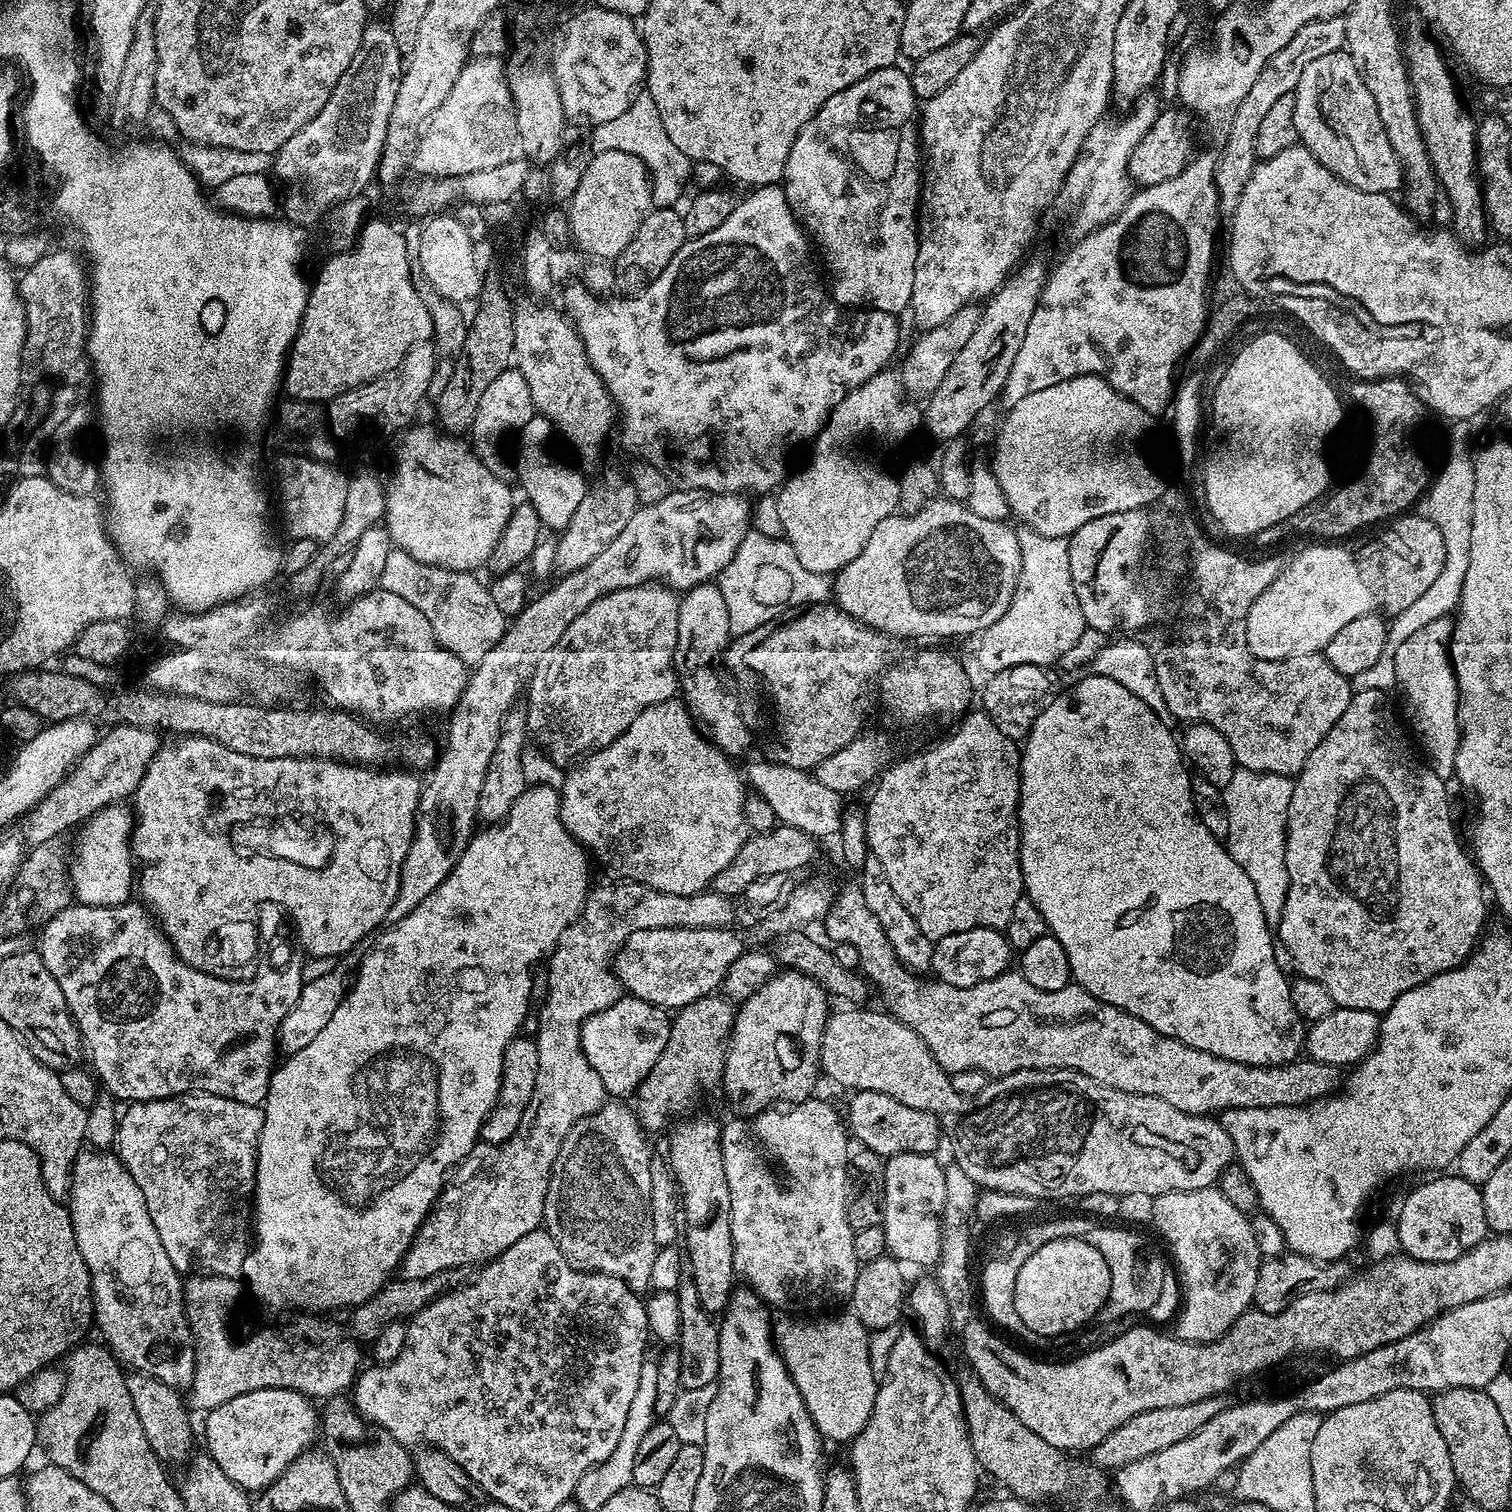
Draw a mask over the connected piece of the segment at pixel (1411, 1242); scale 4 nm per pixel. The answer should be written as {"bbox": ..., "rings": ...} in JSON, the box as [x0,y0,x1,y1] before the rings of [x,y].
{"bbox":[1394,1174,1490,1262],"rings":[[[1440,1174],[1437,1180],[1428,1180],[1420,1184],[1400,1204],[1400,1213],[1394,1217],[1396,1229],[1399,1232],[1400,1247],[1413,1260],[1426,1262],[1446,1262],[1458,1258],[1465,1248],[1473,1248],[1489,1235],[1490,1229],[1484,1213],[1484,1193],[1473,1181],[1465,1176]]]}

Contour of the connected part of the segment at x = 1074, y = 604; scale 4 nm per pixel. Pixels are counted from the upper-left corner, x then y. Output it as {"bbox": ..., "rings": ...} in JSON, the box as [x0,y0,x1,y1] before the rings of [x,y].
{"bbox":[979,527,1086,674],"rings":[[[1021,527],[1017,531],[1016,537],[1020,543],[1020,553],[1022,554],[1022,566],[1020,567],[1020,577],[1018,578],[1018,586],[1014,590],[1014,598],[1010,602],[1010,606],[1006,610],[1006,614],[1002,614],[1002,618],[998,618],[998,622],[994,622],[994,626],[990,626],[984,632],[979,633],[980,640],[980,664],[985,668],[985,673],[991,674],[998,670],[1006,670],[1015,664],[1043,664],[1052,666],[1055,660],[1060,660],[1086,633],[1086,625],[1084,615],[1082,614],[1082,606],[1078,606],[1078,594],[1074,594],[1074,578],[1070,578],[1070,550],[1068,549],[1068,541],[1065,538],[1044,538],[1042,534],[1038,534],[1033,528]]]}

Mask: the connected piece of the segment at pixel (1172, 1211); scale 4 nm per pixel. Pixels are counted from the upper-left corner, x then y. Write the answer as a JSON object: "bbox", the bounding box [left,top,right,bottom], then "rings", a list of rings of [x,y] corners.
{"bbox":[1153,1186,1262,1344],"rings":[[[1216,1186],[1162,1194],[1155,1197],[1153,1206],[1154,1227],[1156,1226],[1164,1235],[1165,1242],[1172,1247],[1172,1256],[1176,1259],[1177,1270],[1180,1271],[1180,1284],[1184,1287],[1184,1305],[1180,1308],[1174,1335],[1179,1340],[1208,1344],[1226,1332],[1243,1312],[1249,1311],[1253,1303],[1254,1286],[1262,1263],[1253,1221],[1245,1213],[1230,1206],[1230,1202],[1226,1202]]]}

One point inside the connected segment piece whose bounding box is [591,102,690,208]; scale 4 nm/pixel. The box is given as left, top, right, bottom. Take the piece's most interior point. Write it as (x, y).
(639, 131)

